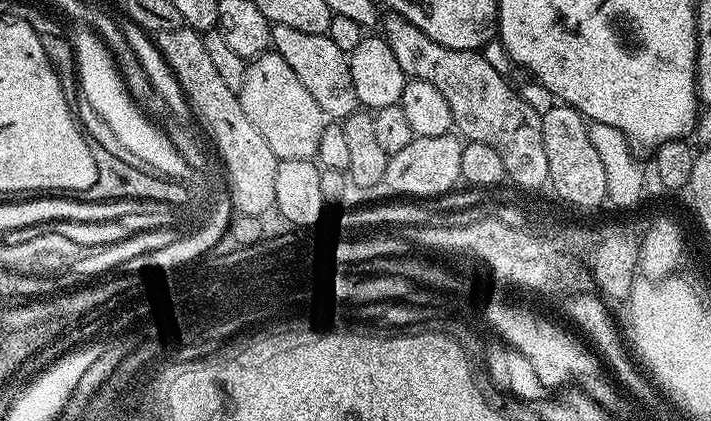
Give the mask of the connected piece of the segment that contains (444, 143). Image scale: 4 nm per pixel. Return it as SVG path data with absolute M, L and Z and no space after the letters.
M456 134L439 136L438 138L415 137L410 146L391 153L386 166L384 184L392 192L400 196L416 196L414 198L440 198L448 194L455 184L461 183L462 150L464 144Z

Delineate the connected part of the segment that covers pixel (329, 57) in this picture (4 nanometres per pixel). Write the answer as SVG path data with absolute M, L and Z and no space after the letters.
M281 24L272 25L271 51L277 52L280 57L294 70L302 86L306 86L307 92L314 97L314 102L323 110L325 117L343 118L361 107L358 98L354 94L354 78L350 78L350 66L348 65L348 53L338 50L335 42L330 42L327 34L306 34L302 30L293 30L290 26Z

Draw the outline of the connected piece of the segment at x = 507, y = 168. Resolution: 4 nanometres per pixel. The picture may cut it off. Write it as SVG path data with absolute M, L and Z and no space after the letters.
M395 14L383 17L382 35L390 50L394 50L394 58L398 58L398 66L402 66L405 77L430 82L446 97L452 114L453 129L465 141L486 142L486 146L494 146L494 150L498 150L498 158L502 158L504 174L509 181L513 180L520 188L540 188L548 184L550 162L546 162L546 142L542 142L542 115L534 110L534 106L530 106L530 102L524 100L517 89L515 92L504 81L503 74L483 56L483 51L450 50L450 46L434 42L426 34L422 34L418 26Z

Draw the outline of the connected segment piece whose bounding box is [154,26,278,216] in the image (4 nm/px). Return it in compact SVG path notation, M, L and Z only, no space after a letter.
M185 26L178 30L157 32L154 39L162 58L166 58L166 66L170 66L174 78L178 78L178 86L182 86L190 116L199 124L200 131L223 161L233 209L244 216L260 216L268 211L271 213L276 202L276 155L274 150L270 150L266 138L262 138L261 132L254 127L254 122L246 118L246 110L242 110L239 95L230 90L230 86L226 86L224 79L218 75L206 50L203 35L195 28Z

